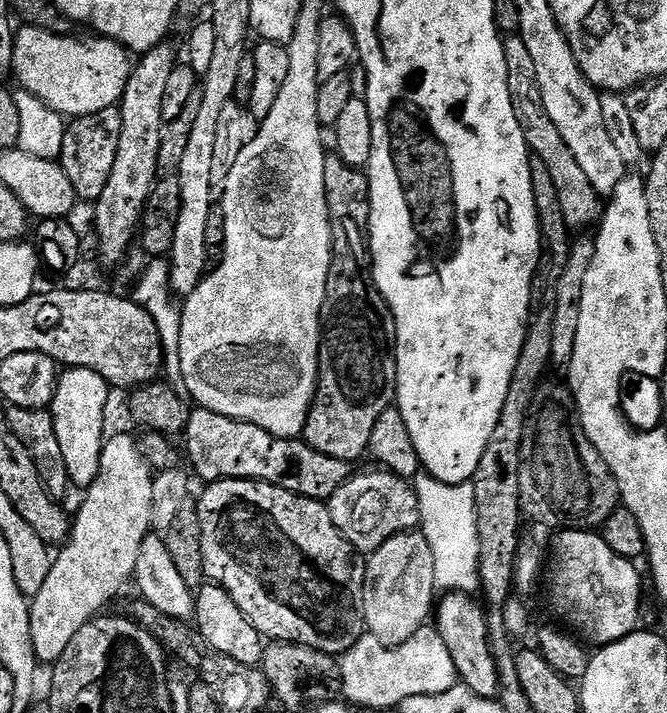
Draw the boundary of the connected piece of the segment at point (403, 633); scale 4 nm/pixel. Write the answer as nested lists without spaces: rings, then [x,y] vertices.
[[[419,531],[398,532],[382,542],[367,557],[368,577],[362,582],[362,620],[368,623],[367,631],[384,642],[399,642],[410,638],[419,628],[429,623],[438,600],[438,589],[434,578],[434,554]]]

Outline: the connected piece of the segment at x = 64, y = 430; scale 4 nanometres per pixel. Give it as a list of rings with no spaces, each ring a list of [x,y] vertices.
[[[73,368],[59,373],[50,405],[54,434],[62,448],[62,458],[73,485],[87,490],[100,473],[100,455],[104,453],[104,407],[108,404],[110,386],[94,370]]]

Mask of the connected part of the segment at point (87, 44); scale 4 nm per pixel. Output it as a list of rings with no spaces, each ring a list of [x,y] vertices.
[[[24,26],[21,29],[21,32],[19,29],[15,33],[12,42],[10,68],[13,73],[16,71],[16,80],[27,95],[36,97],[65,118],[88,116],[92,112],[119,105],[128,85],[128,75],[134,67],[133,61],[128,61],[130,52],[124,45],[107,38],[75,40],[72,36],[55,36],[48,28]]]

